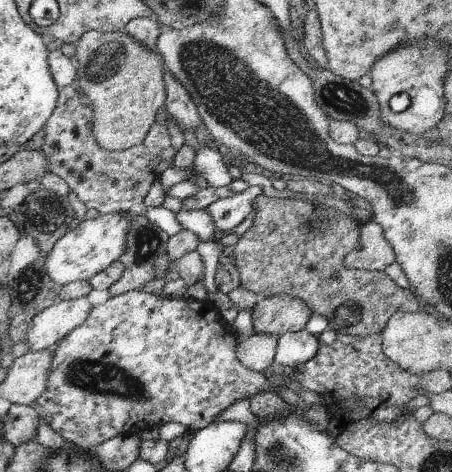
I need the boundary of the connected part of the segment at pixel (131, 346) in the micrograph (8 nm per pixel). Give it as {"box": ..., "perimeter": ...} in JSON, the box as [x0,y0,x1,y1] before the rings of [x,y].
{"box":[36,289,312,449],"perimeter":[[[141,289],[138,291],[127,291],[126,293],[109,297],[109,299],[100,305],[95,305],[90,310],[87,316],[83,316],[79,326],[76,326],[71,332],[68,332],[63,338],[58,340],[58,344],[53,348],[55,350],[55,360],[53,366],[50,368],[47,377],[47,386],[43,394],[36,400],[36,403],[41,406],[41,418],[51,426],[51,428],[63,436],[69,443],[75,443],[84,449],[93,448],[109,440],[115,438],[119,434],[139,433],[143,428],[159,428],[161,425],[174,422],[181,423],[184,427],[189,428],[190,433],[195,433],[197,430],[202,429],[209,425],[212,420],[223,412],[227,406],[231,406],[240,398],[245,396],[252,396],[264,390],[277,391],[282,399],[294,406],[301,408],[312,408],[312,404],[305,402],[298,393],[292,389],[277,388],[273,386],[267,377],[259,371],[252,371],[237,358],[236,355],[236,336],[232,329],[227,326],[227,323],[222,319],[220,311],[211,301],[203,300],[198,301],[191,298],[175,298],[167,295],[155,295],[143,292]]]}

